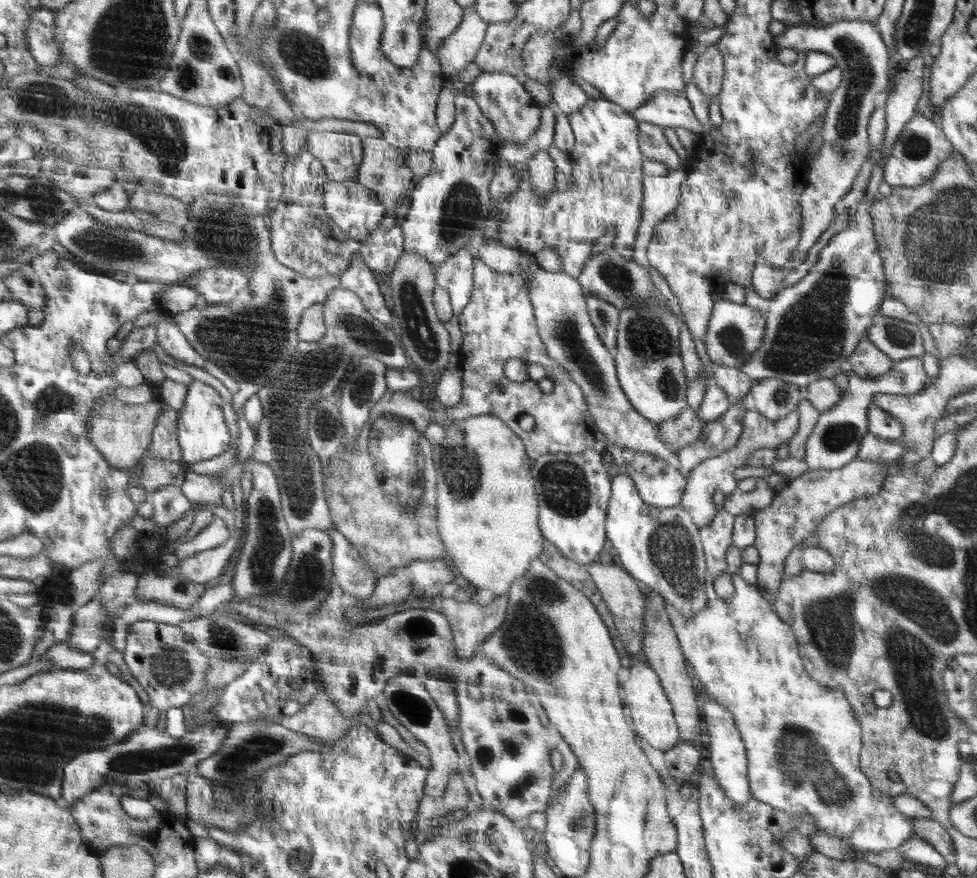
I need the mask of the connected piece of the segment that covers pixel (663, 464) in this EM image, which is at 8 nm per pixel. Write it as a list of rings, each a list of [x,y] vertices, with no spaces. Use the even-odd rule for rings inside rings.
[[[610,444],[608,451],[611,452],[613,462],[619,466],[621,473],[627,474],[634,481],[640,498],[646,504],[658,508],[674,507],[680,504],[687,480],[682,476],[677,465],[645,452],[634,452],[621,448],[617,444]]]

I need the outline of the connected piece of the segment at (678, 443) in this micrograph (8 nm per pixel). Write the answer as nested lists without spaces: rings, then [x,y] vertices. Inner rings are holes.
[[[687,406],[676,418],[661,420],[655,424],[659,428],[659,435],[678,454],[686,445],[699,439],[698,435],[706,422],[699,419],[697,410]]]

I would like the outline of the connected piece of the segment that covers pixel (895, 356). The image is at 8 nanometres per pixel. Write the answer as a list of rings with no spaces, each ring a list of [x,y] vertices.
[[[876,313],[866,338],[892,361],[925,354],[919,325]]]

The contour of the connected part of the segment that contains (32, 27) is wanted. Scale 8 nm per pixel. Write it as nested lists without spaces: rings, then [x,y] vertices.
[[[40,7],[30,14],[25,39],[29,53],[39,65],[54,66],[63,61],[54,40],[54,13],[52,9]]]

